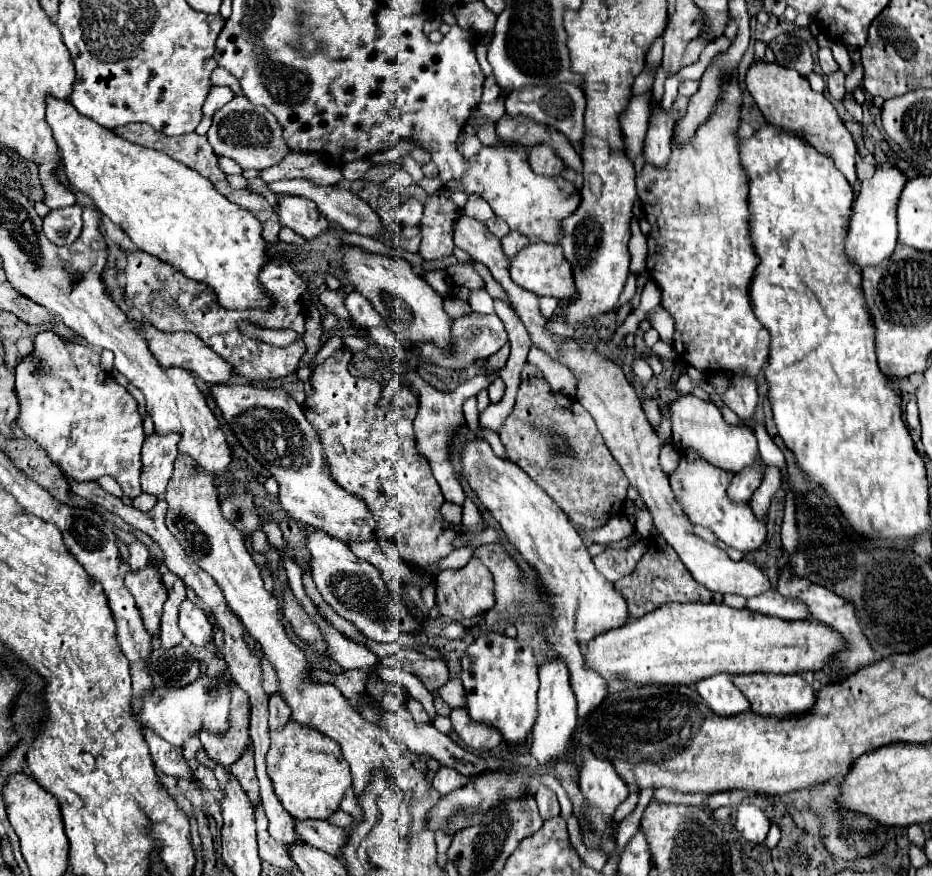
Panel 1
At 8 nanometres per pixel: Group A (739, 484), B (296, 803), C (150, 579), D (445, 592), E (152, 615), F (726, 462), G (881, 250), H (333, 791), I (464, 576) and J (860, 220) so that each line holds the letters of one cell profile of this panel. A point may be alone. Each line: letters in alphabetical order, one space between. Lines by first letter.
A
B H
C E
D I
F
G J

